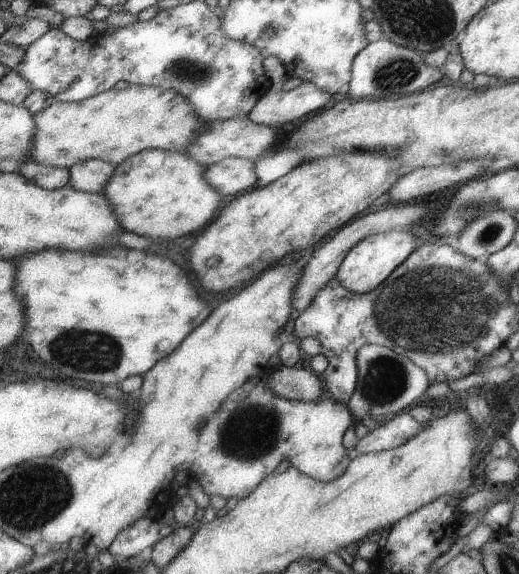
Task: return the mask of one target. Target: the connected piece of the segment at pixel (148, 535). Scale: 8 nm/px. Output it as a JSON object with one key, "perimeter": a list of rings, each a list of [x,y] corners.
{"perimeter":[[[140,518],[124,528],[108,546],[108,550],[113,555],[122,554],[125,558],[136,556],[144,548],[153,547],[160,540],[158,532],[161,527],[157,518]]]}

